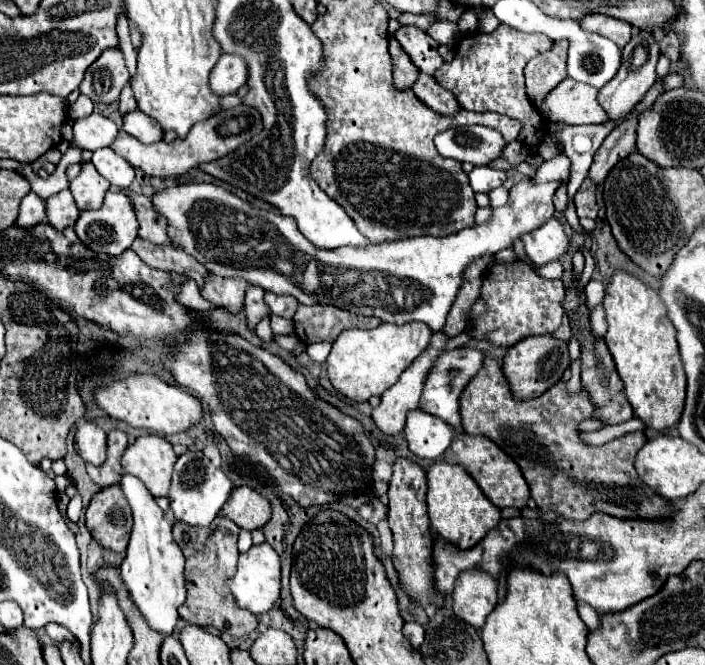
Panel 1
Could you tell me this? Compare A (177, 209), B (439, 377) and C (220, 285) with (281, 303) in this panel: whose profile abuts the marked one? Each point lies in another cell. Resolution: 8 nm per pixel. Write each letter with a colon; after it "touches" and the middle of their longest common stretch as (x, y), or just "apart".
A: touches (284, 294)
B: apart
C: apart

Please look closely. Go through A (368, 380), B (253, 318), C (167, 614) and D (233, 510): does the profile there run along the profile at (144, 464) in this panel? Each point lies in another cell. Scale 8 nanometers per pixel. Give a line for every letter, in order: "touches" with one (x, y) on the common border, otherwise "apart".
A: apart
B: apart
C: touches (142, 483)
D: apart

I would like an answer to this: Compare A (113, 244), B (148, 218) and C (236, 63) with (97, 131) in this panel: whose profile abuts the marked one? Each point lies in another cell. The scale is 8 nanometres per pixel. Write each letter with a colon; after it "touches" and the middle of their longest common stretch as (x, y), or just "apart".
A: apart
B: apart
C: apart

